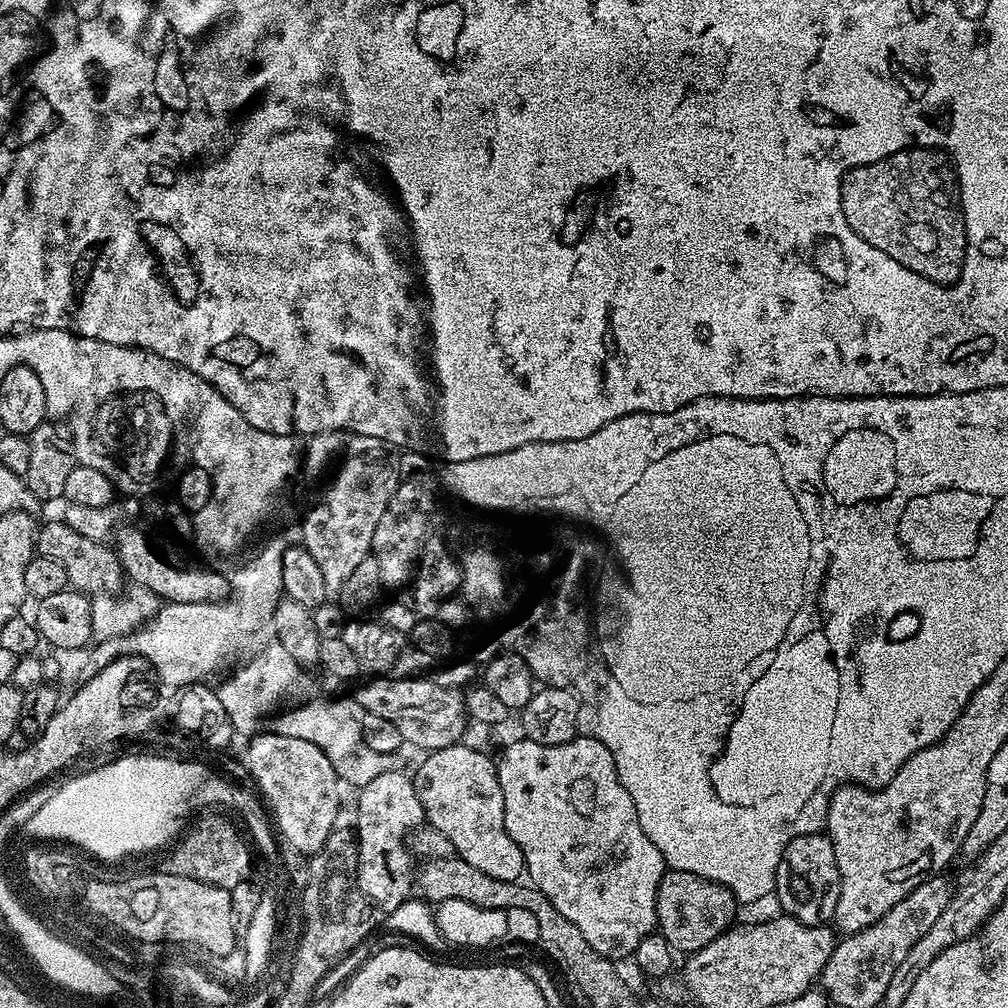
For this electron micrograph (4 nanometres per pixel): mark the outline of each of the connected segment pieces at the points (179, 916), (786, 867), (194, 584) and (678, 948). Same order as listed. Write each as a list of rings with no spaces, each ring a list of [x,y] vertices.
[[[148,870],[148,878],[144,884],[162,884],[160,886],[160,918],[162,926],[166,922],[166,934],[170,938],[182,938],[182,946],[193,946],[209,952],[212,956],[228,956],[237,951],[238,938],[234,934],[230,915],[231,891],[219,889],[218,886],[206,888],[205,882],[196,881],[192,877],[178,874],[166,874],[157,870]]]
[[[812,832],[791,840],[776,871],[774,900],[780,903],[779,911],[803,924],[827,925],[835,917],[839,893],[840,875],[831,838],[827,834]]]
[[[134,526],[121,527],[114,536],[116,556],[120,559],[120,565],[124,567],[125,577],[129,581],[146,586],[160,596],[161,601],[173,604],[218,604],[229,599],[228,579],[221,572],[203,563],[191,564],[176,549],[179,547],[148,540],[146,533],[130,527]]]
[[[668,870],[660,880],[656,895],[656,928],[666,938],[673,953],[691,954],[710,946],[714,938],[733,927],[737,919],[736,908],[736,895],[726,886],[698,874]]]

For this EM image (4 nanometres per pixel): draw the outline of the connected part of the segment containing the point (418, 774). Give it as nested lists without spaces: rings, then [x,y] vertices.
[[[463,743],[428,752],[425,757],[412,776],[425,821],[434,830],[442,830],[450,838],[456,855],[470,862],[474,870],[482,870],[490,878],[519,881],[526,872],[524,855],[506,830],[497,761],[491,755],[470,750]]]

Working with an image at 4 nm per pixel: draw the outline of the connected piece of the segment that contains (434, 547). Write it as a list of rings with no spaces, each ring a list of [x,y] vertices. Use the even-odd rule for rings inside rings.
[[[416,470],[405,475],[394,490],[386,506],[386,514],[382,514],[382,522],[378,522],[378,530],[374,530],[372,539],[371,555],[378,562],[380,583],[388,590],[405,588],[407,599],[420,614],[435,613],[446,597],[457,595],[462,588],[457,557],[448,553],[444,536],[440,533],[444,528],[440,492],[441,481],[437,477],[435,480],[428,470]]]

